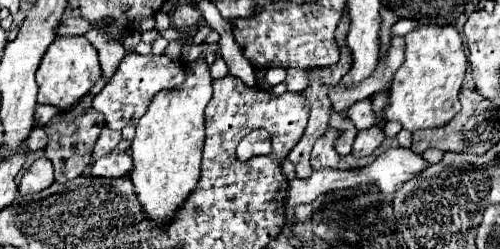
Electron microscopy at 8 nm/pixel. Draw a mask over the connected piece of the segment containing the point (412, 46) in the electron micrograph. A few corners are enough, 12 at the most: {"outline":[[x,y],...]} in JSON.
{"outline":[[456,27],[406,37],[384,123],[446,125],[466,55]]}

